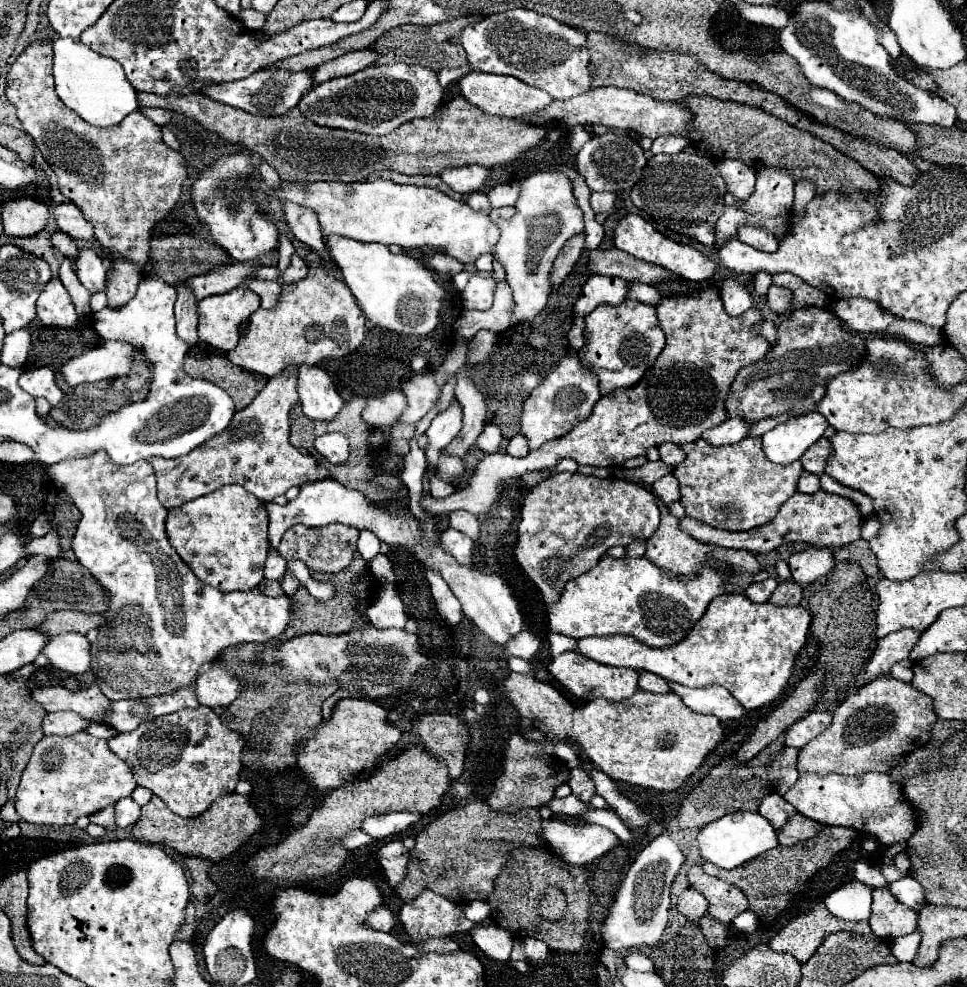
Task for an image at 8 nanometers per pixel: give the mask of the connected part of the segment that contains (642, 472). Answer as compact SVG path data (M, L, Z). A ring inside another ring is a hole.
M649 461L643 467L629 469L627 471L627 479L633 481L633 483L639 483L641 481L641 485L651 485L655 479L659 479L659 477L671 473L671 471L673 471L671 465L665 465L661 461Z

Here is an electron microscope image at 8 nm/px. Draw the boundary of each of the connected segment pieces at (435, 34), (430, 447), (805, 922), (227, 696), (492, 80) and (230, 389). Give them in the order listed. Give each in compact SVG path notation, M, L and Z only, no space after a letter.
M465 15L465 17L455 17L445 23L421 27L421 25L401 25L395 27L387 33L383 33L377 43L373 43L373 51L379 53L377 63L387 65L387 63L419 63L423 67L429 67L433 71L439 71L443 67L463 67L465 65L465 51L461 49L459 55L459 29L465 25L479 21L479 15Z
M457 401L451 403L449 409L445 409L443 413L439 413L433 421L431 427L427 429L427 437L429 443L425 447L425 455L427 455L427 471L429 475L435 473L437 465L439 465L439 453L443 447L447 447L461 431L461 407Z
M821 903L815 909L811 909L809 913L798 915L797 919L783 927L771 939L769 947L779 953L783 953L783 951L791 953L799 963L805 963L817 951L817 947L823 943L823 939L829 933L837 933L837 931L851 931L851 933L859 933L859 935L875 939L867 921L859 921L859 923L843 921L843 919L835 917Z
M213 665L209 671L197 677L195 691L197 691L199 705L227 707L241 691L241 681L235 679L229 671L223 671L221 667Z
M469 73L459 81L461 93L465 95L465 99L473 105L477 105L479 109L491 113L491 115L499 115L499 117L525 117L529 113L537 113L541 111L545 105L551 103L551 95L545 93L543 89L525 85L521 79L517 77L509 77L509 75L491 75L491 73Z
M211 355L207 359L187 357L183 367L191 377L205 377L215 385L221 385L233 397L237 409L245 409L269 381L261 373L251 373L229 363L225 355Z

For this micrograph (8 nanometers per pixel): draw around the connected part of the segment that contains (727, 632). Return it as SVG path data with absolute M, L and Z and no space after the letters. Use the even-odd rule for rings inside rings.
M725 593L711 601L701 621L683 643L673 649L643 649L633 637L585 637L577 641L577 653L597 663L651 671L669 683L687 687L725 687L745 709L773 705L785 695L795 659L807 641L811 617L801 605L779 607L753 603L743 593Z

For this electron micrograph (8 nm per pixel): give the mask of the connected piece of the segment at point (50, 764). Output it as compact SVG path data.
M83 731L69 735L69 737L43 737L35 749L33 755L21 775L19 787L17 787L17 801L15 801L15 811L19 819L27 823L37 823L37 825L51 825L51 827L63 827L63 825L73 825L81 815L93 815L107 805L117 803L121 797L131 795L131 791L137 787L129 767L107 747L105 739L91 737Z

